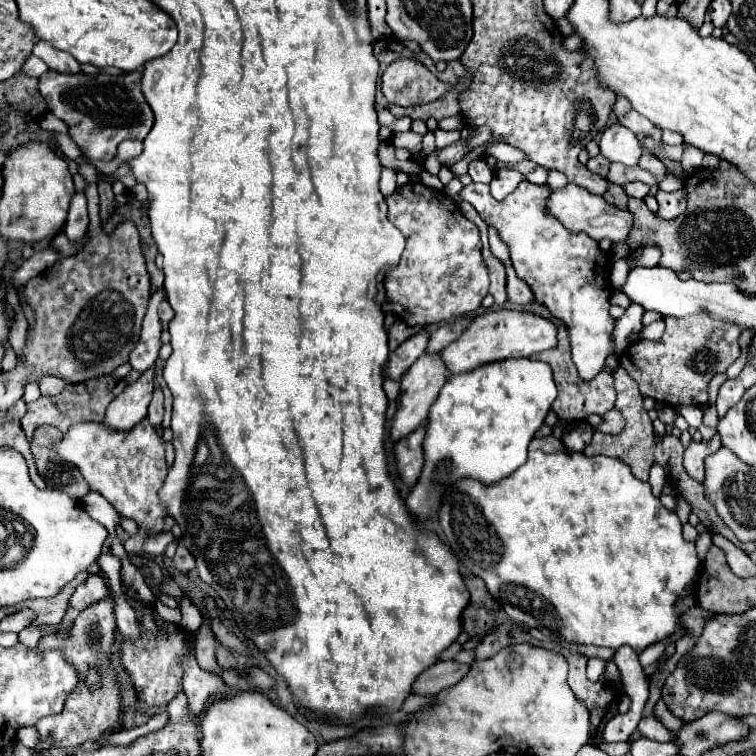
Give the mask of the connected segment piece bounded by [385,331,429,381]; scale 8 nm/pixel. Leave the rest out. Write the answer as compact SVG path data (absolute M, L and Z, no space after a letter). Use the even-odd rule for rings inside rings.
M419 331L417 335L409 337L403 345L399 345L389 357L385 375L399 381L401 375L405 375L405 371L409 371L409 367L425 353L427 341L429 341L429 331Z

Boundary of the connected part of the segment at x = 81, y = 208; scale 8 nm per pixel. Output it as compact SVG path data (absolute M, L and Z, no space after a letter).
M77 191L71 199L69 205L69 215L67 215L67 223L65 223L65 233L71 241L79 241L89 227L89 217L87 217L87 197L85 193Z

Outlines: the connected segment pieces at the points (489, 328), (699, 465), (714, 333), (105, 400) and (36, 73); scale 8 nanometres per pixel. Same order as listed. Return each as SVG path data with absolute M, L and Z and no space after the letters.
M499 309L499 311L485 311L483 315L475 317L471 327L451 345L441 351L449 373L465 373L481 363L501 361L509 357L531 357L541 351L557 347L557 325L549 319L527 313L527 311L513 311L513 309Z
M715 435L711 441L691 443L683 455L683 465L685 465L685 471L689 473L689 477L703 483L703 479L705 479L705 463L703 461L707 455L715 453L719 447L723 447L719 435Z
M699 311L687 317L665 317L667 329L659 341L649 341L649 339L639 339L631 343L623 353L621 353L621 365L627 369L627 373L639 383L641 395L643 397L653 397L655 401L661 401L665 405L697 405L703 407L709 399L707 387L709 381L717 373L725 373L731 363L735 363L741 357L741 345L739 345L739 335L743 333L743 327L737 327L735 323L725 323L719 319L713 319L707 311Z
M105 375L105 377L99 377L99 379L89 379L85 383L71 385L63 393L59 393L55 397L39 397L37 401L33 401L33 403L27 405L27 413L21 419L23 431L25 431L27 439L31 441L35 429L41 427L41 425L45 425L45 423L47 425L53 425L53 427L59 427L65 433L65 431L69 431L69 427L73 423L81 423L81 421L103 421L109 403L125 389L125 385L127 383L123 379L113 379L113 377Z
M31 55L24 63L22 71L29 77L39 78L49 70L47 65L35 55Z

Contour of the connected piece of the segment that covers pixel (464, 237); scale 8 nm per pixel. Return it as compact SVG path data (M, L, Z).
M405 183L387 197L387 205L391 223L407 237L407 247L403 251L399 265L391 269L385 277L387 299L383 303L383 311L397 315L407 325L421 325L421 327L477 311L481 307L483 297L487 295L489 277L481 257L479 231L461 213L459 203L449 199L443 191L429 189L423 183Z

